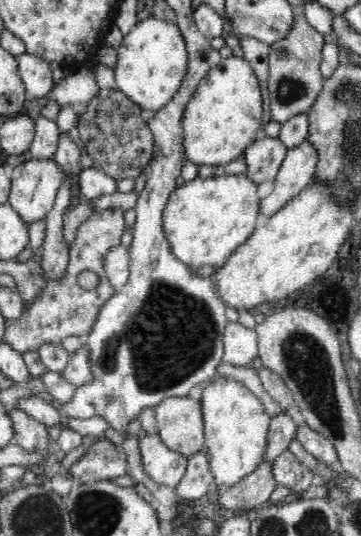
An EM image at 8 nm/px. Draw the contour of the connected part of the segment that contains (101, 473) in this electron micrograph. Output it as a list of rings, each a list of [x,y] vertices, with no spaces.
[[[102,437],[70,467],[68,476],[77,484],[112,480],[128,472],[126,456],[121,446]]]

